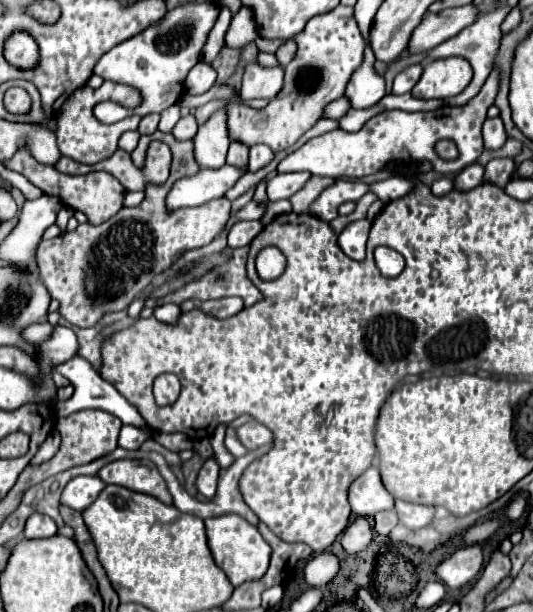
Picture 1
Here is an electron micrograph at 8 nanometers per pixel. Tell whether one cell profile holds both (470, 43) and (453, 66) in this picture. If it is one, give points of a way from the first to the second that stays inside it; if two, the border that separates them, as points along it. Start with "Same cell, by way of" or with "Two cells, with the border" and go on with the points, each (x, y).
Two cells, with the border (431, 60), (458, 56), (466, 59), (472, 66), (473, 77), (469, 85), (459, 95), (445, 100)

